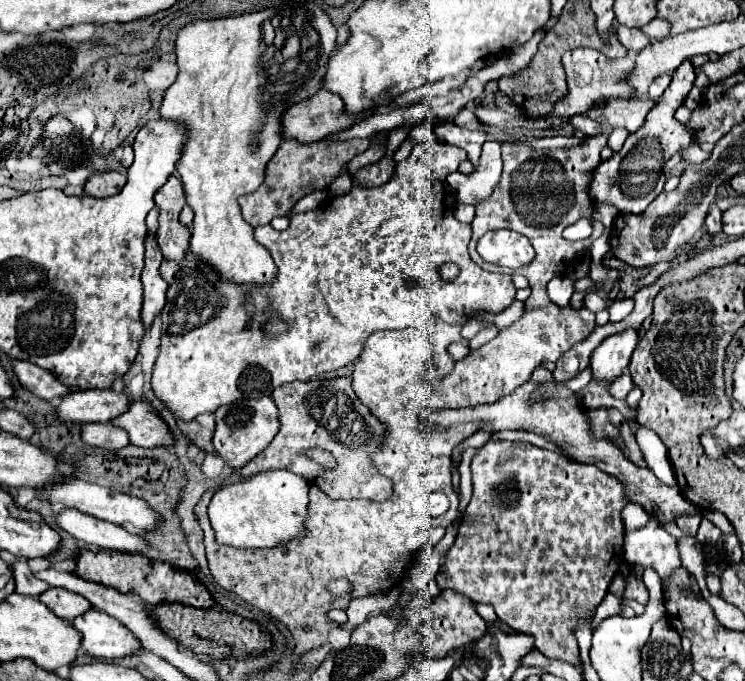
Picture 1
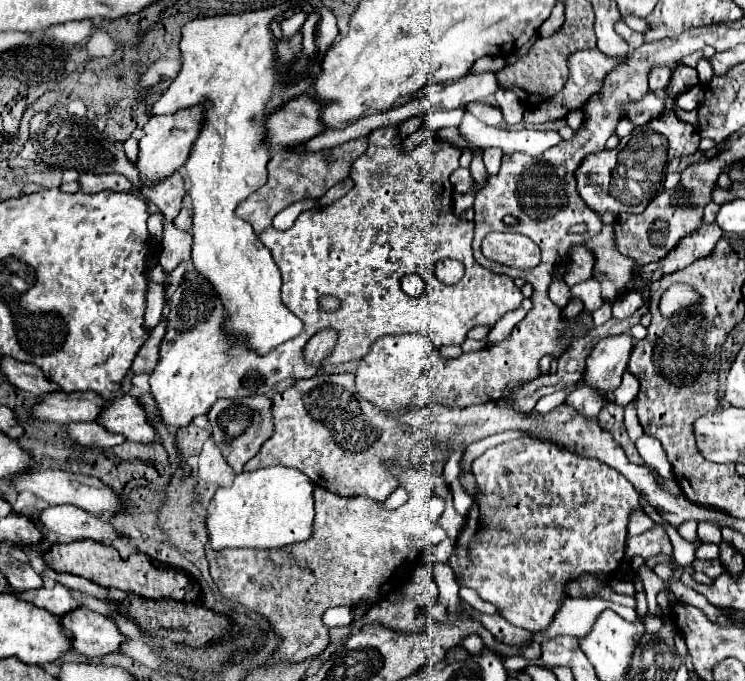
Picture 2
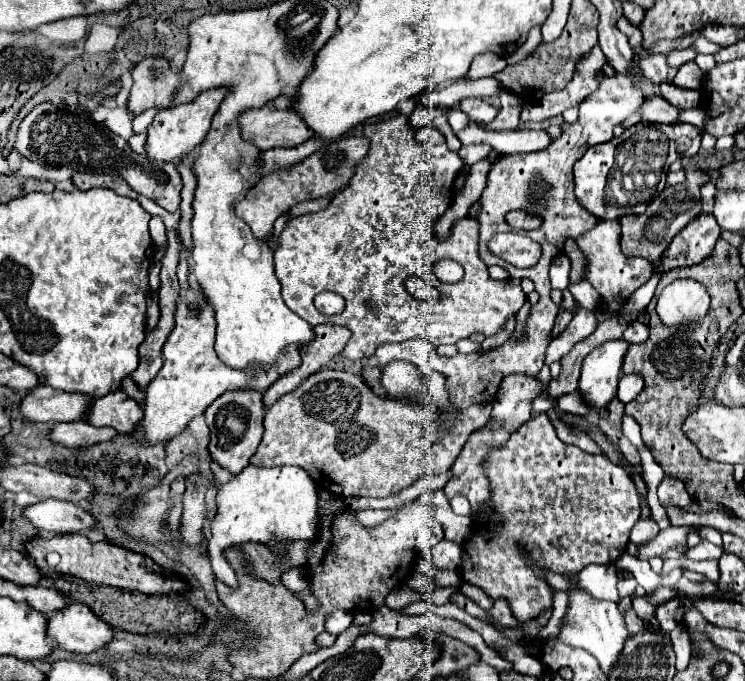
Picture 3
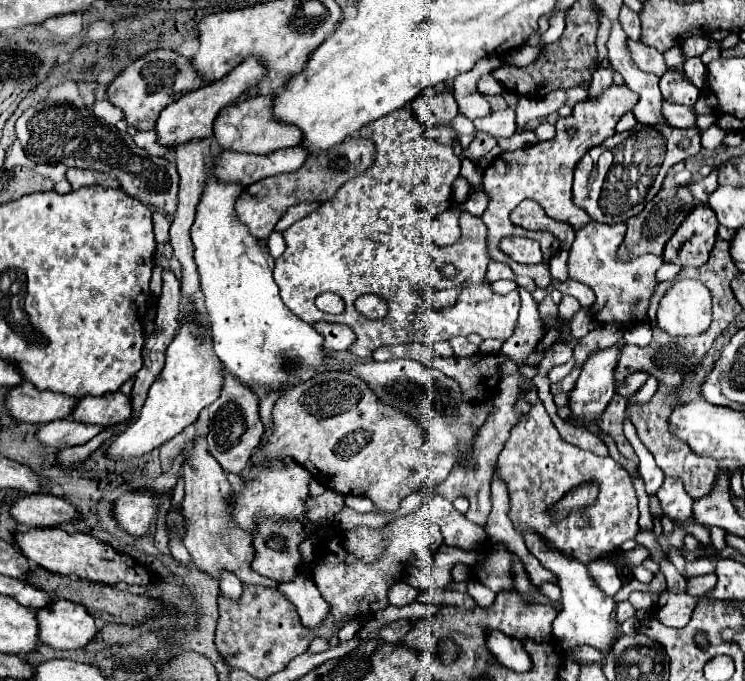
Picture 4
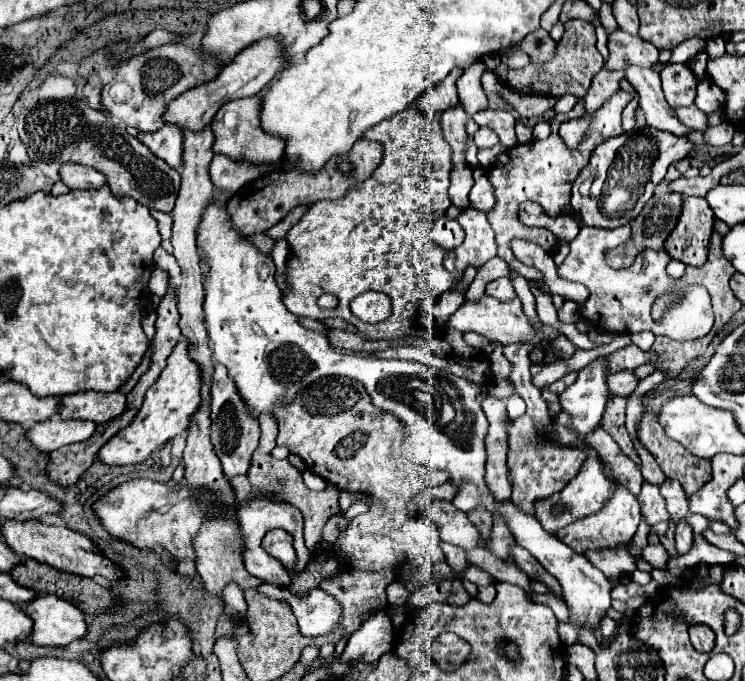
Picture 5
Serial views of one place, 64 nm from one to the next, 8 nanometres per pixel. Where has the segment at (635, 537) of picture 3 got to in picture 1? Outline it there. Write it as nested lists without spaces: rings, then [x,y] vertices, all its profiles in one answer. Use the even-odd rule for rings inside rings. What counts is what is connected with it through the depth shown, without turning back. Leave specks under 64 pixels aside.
[[[629,503],[622,510],[621,517],[626,531],[643,528],[650,520],[650,515],[638,504]]]

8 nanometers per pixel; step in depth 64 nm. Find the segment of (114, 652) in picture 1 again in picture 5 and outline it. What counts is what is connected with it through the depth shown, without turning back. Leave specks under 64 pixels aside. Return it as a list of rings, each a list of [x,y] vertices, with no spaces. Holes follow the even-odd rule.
[[[44,594],[24,606],[26,614],[34,620],[32,644],[38,646],[68,646],[80,640],[88,632],[86,618],[76,604],[70,604],[58,596]]]

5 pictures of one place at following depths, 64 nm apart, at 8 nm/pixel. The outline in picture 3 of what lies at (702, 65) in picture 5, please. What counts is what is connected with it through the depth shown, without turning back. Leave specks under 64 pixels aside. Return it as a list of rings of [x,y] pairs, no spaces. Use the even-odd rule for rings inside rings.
[[[688,62],[688,64],[680,66],[680,70],[674,76],[672,84],[678,84],[678,88],[694,88],[696,90],[696,88],[700,88],[702,80],[704,80],[704,74],[696,66],[696,62]]]

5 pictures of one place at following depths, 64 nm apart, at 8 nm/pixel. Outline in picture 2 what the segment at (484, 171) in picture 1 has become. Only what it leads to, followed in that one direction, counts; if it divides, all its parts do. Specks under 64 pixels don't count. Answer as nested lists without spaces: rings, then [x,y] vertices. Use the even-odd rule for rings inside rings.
[[[484,148],[484,166],[486,166],[486,180],[494,174],[498,174],[498,168],[500,168],[500,162],[502,162],[502,150],[500,148]],[[458,168],[458,170],[454,170],[454,172],[450,174],[450,184],[454,184],[454,190],[456,190],[458,194],[478,192],[478,190],[482,190],[482,188],[486,186],[486,182],[484,182],[484,184],[474,182],[470,170],[464,170],[464,168]]]

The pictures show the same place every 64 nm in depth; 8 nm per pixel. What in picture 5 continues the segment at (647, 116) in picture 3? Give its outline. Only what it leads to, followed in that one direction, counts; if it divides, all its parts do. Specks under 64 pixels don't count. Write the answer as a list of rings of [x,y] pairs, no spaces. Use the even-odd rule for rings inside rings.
[[[686,106],[686,108],[674,108],[674,114],[678,114],[678,120],[686,124],[686,128],[694,128],[704,132],[708,128],[708,116],[702,114],[696,106]]]

